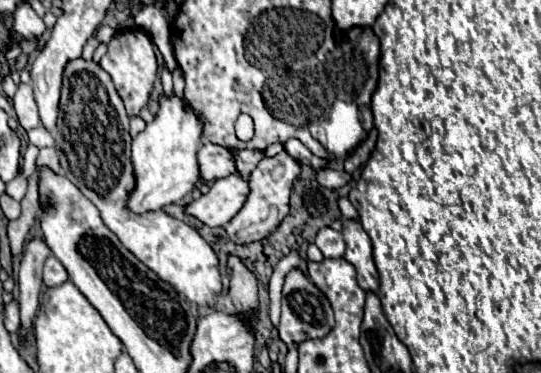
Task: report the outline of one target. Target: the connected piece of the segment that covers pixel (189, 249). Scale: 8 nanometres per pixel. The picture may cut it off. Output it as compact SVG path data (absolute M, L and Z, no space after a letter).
M79 58L67 64L55 142L63 154L63 176L95 204L103 224L117 234L121 244L161 280L185 294L189 302L199 308L217 308L217 298L223 290L219 258L199 232L165 212L147 212L145 216L137 216L125 208L129 188L133 188L129 116L123 108L123 100L109 80L109 74L97 62L85 62Z

